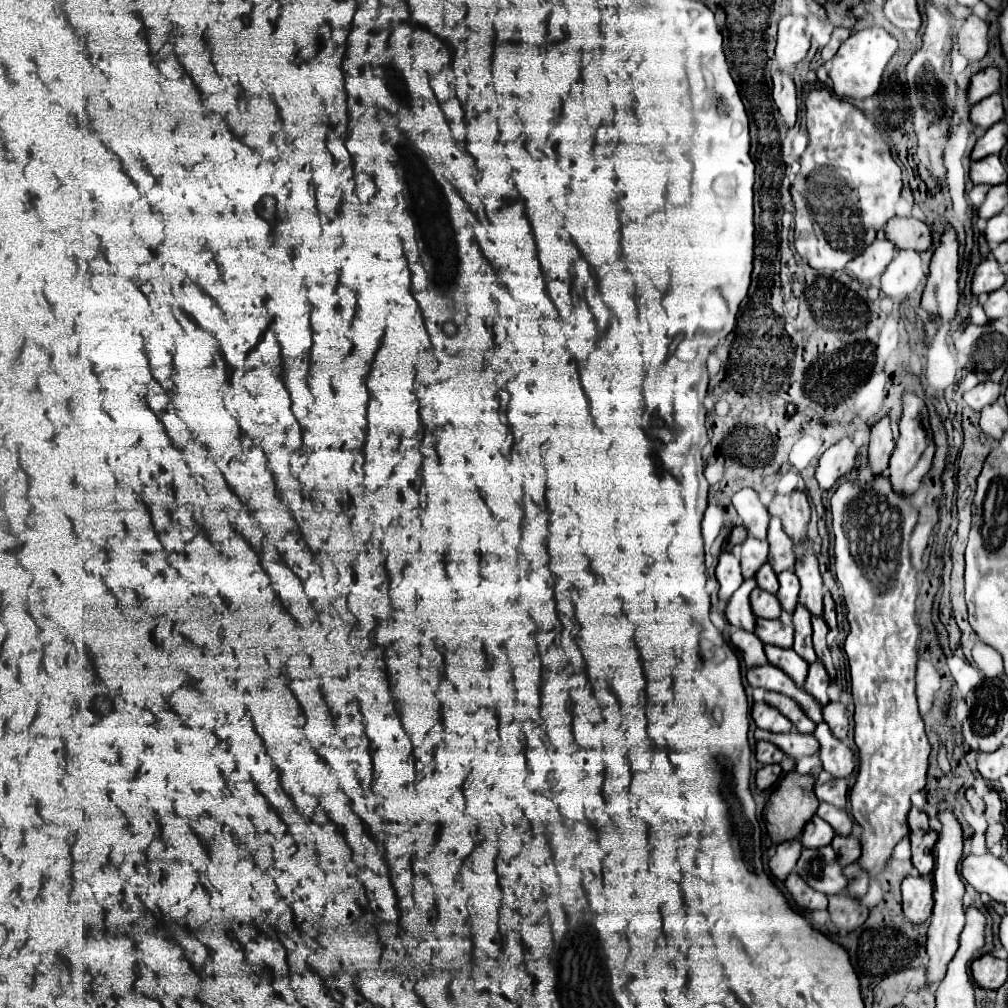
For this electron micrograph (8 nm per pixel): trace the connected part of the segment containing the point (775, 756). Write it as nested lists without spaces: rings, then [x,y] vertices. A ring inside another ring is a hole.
[[[759,741],[757,747],[755,747],[755,759],[757,759],[761,765],[773,765],[773,763],[781,763],[783,753],[781,753],[779,747],[775,747],[773,743]]]

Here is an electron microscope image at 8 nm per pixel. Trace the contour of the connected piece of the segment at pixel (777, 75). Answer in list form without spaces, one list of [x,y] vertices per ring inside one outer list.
[[[775,71],[773,73],[773,101],[787,127],[793,127],[797,121],[797,93],[795,83],[789,75]]]

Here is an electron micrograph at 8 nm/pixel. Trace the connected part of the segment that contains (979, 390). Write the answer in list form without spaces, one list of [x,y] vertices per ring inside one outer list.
[[[985,381],[985,383],[979,383],[977,387],[973,387],[971,391],[967,391],[963,395],[963,401],[975,409],[975,411],[981,411],[983,407],[987,405],[993,405],[997,401],[1001,393],[1001,385],[999,383],[993,383],[993,381]]]

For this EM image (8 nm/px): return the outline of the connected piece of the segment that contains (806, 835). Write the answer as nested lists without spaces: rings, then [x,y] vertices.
[[[813,815],[803,833],[801,833],[801,845],[809,847],[809,849],[817,849],[817,847],[825,847],[831,843],[831,839],[835,837],[833,829],[829,827],[829,823],[825,823],[823,819],[819,819],[817,815]]]

